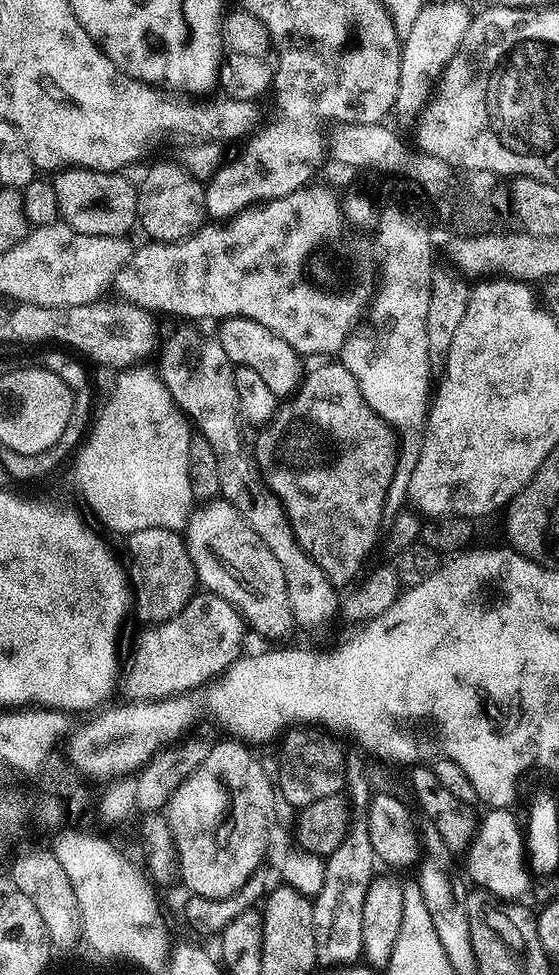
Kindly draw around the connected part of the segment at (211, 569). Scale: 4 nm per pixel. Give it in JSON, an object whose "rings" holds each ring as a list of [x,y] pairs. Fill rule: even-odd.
{"rings":[[[217,498],[193,507],[186,525],[186,543],[190,558],[196,567],[197,581],[207,591],[213,592],[238,608],[251,631],[253,628],[260,636],[282,636],[293,628],[286,574],[282,574],[282,566],[278,566],[278,558],[274,558],[270,546],[266,546],[266,542],[262,542],[262,538],[254,534],[254,530],[230,501]]]}

